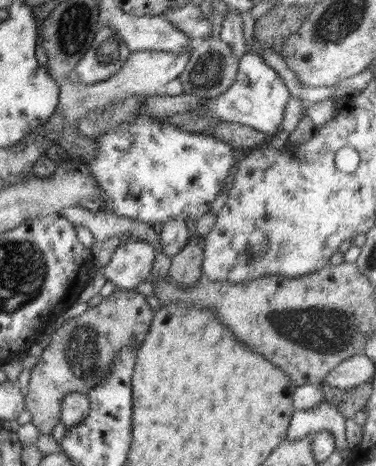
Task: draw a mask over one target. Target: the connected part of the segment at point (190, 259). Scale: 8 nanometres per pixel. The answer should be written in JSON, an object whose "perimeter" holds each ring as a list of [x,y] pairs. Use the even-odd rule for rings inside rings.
{"perimeter":[[[193,234],[183,249],[172,257],[169,268],[169,279],[177,285],[187,286],[198,283],[203,275],[204,237]]]}

